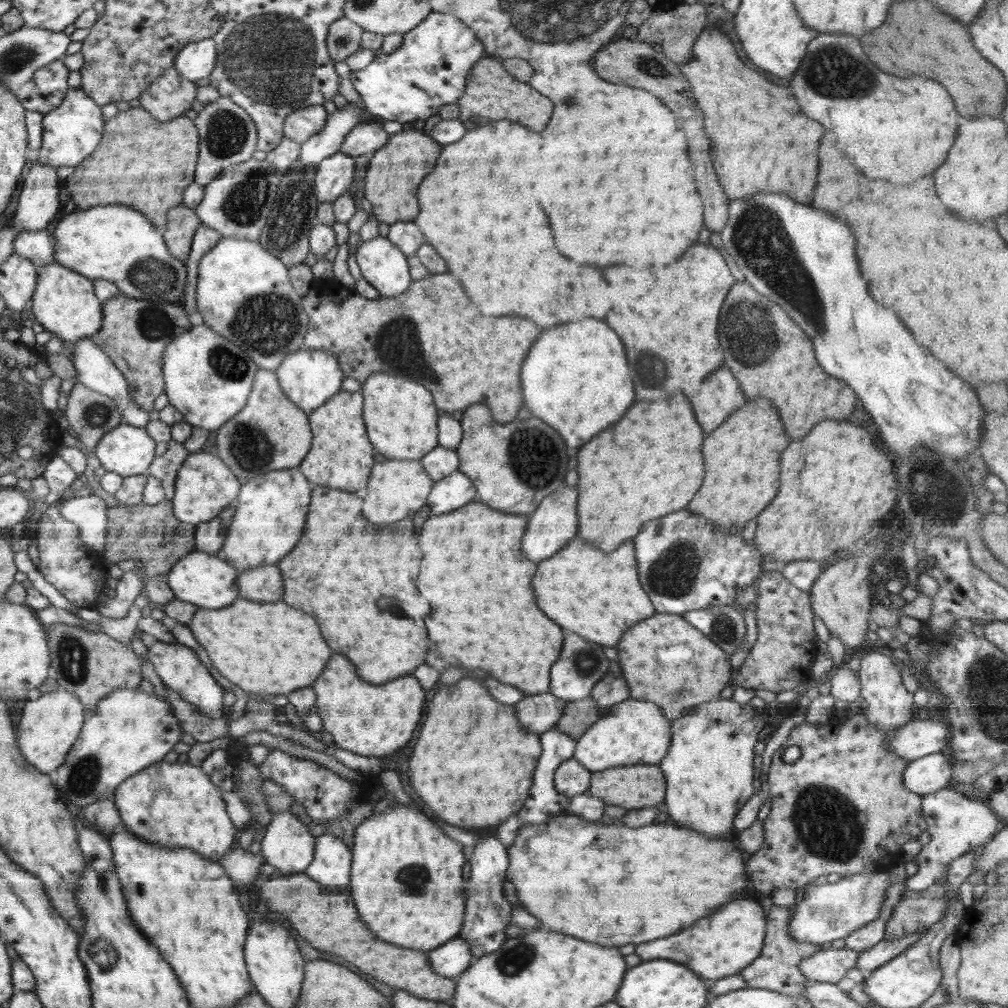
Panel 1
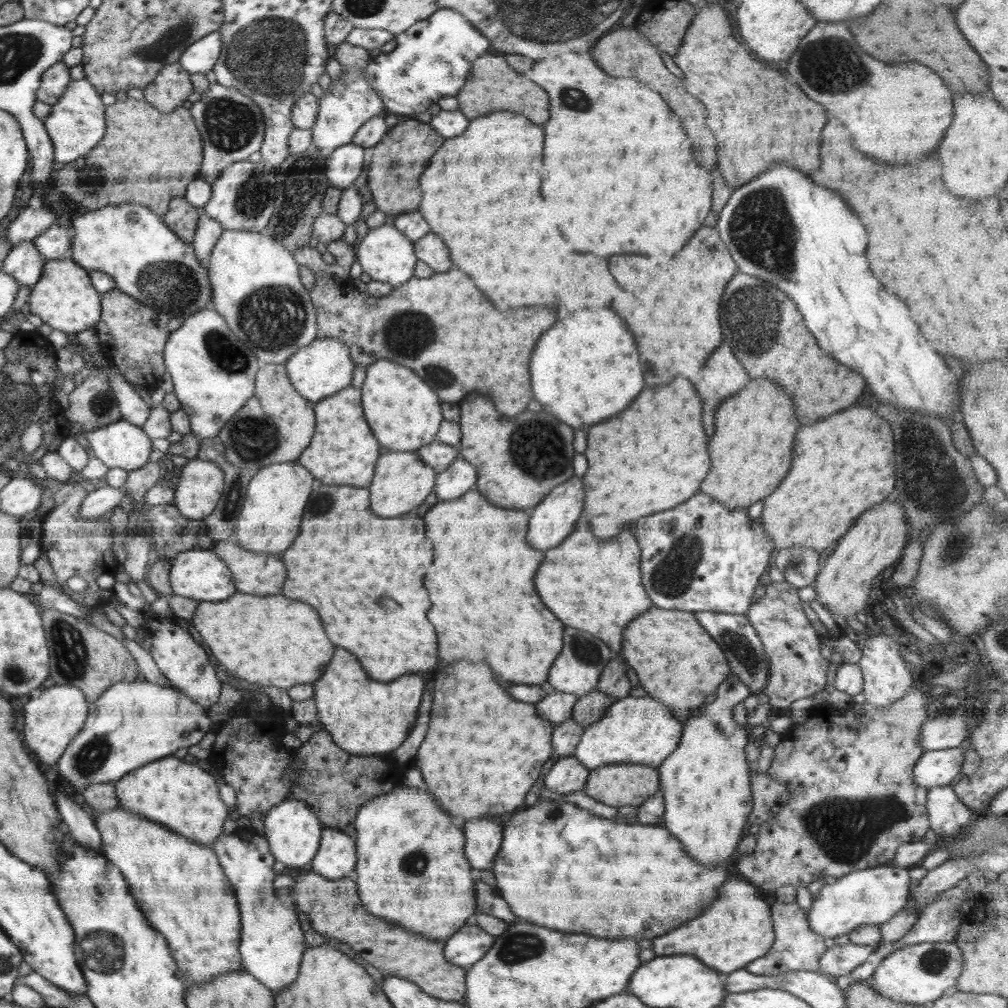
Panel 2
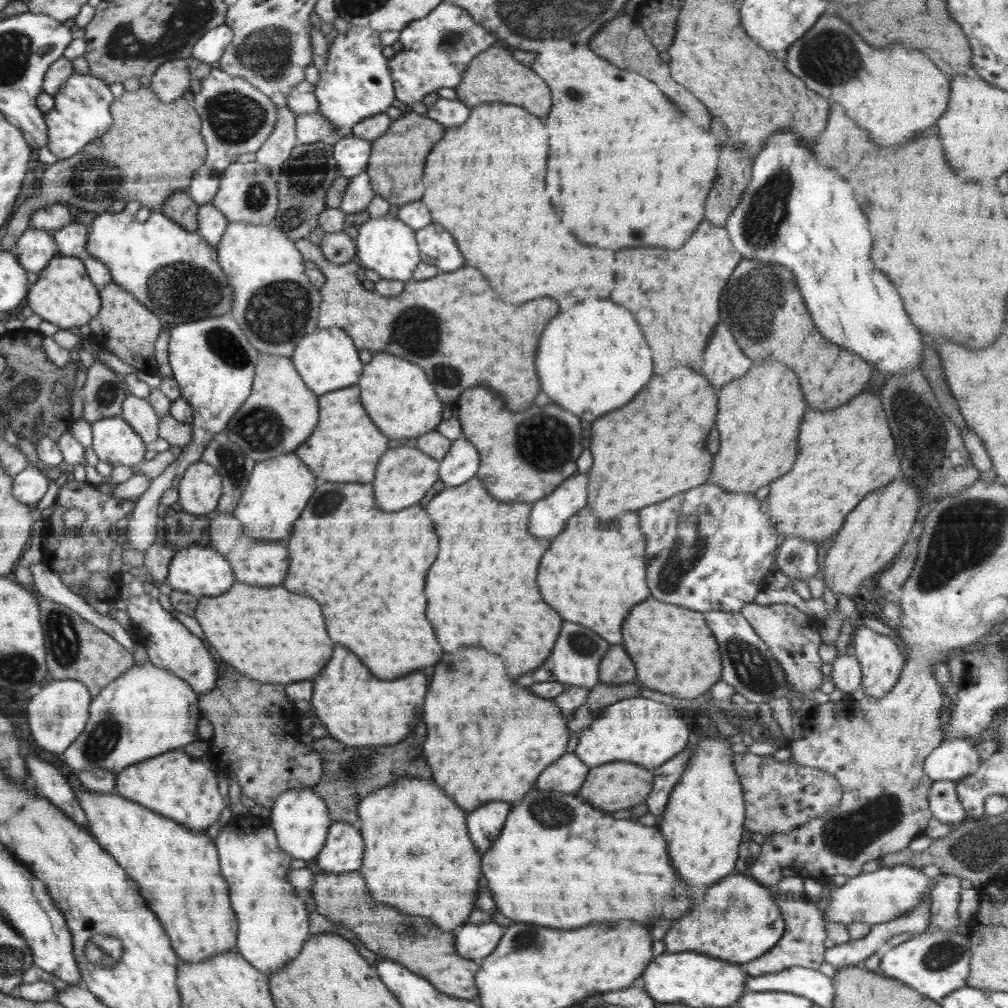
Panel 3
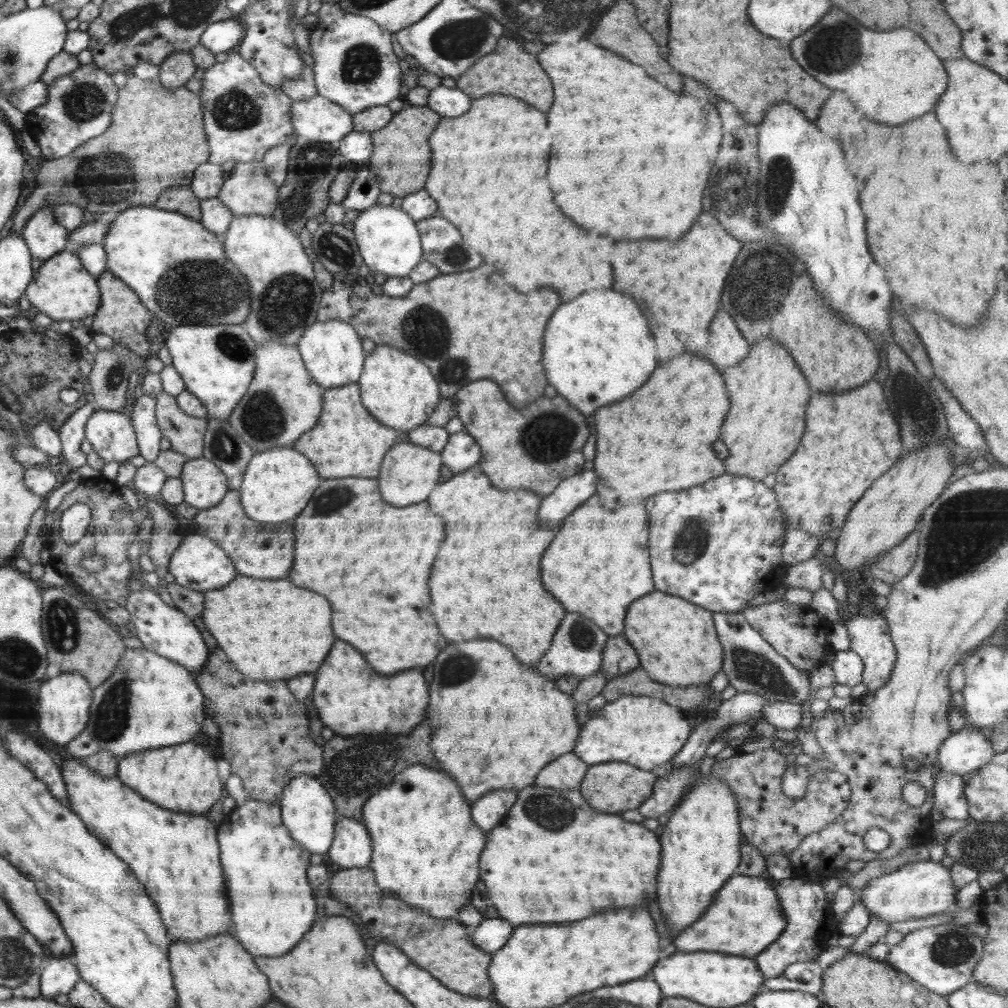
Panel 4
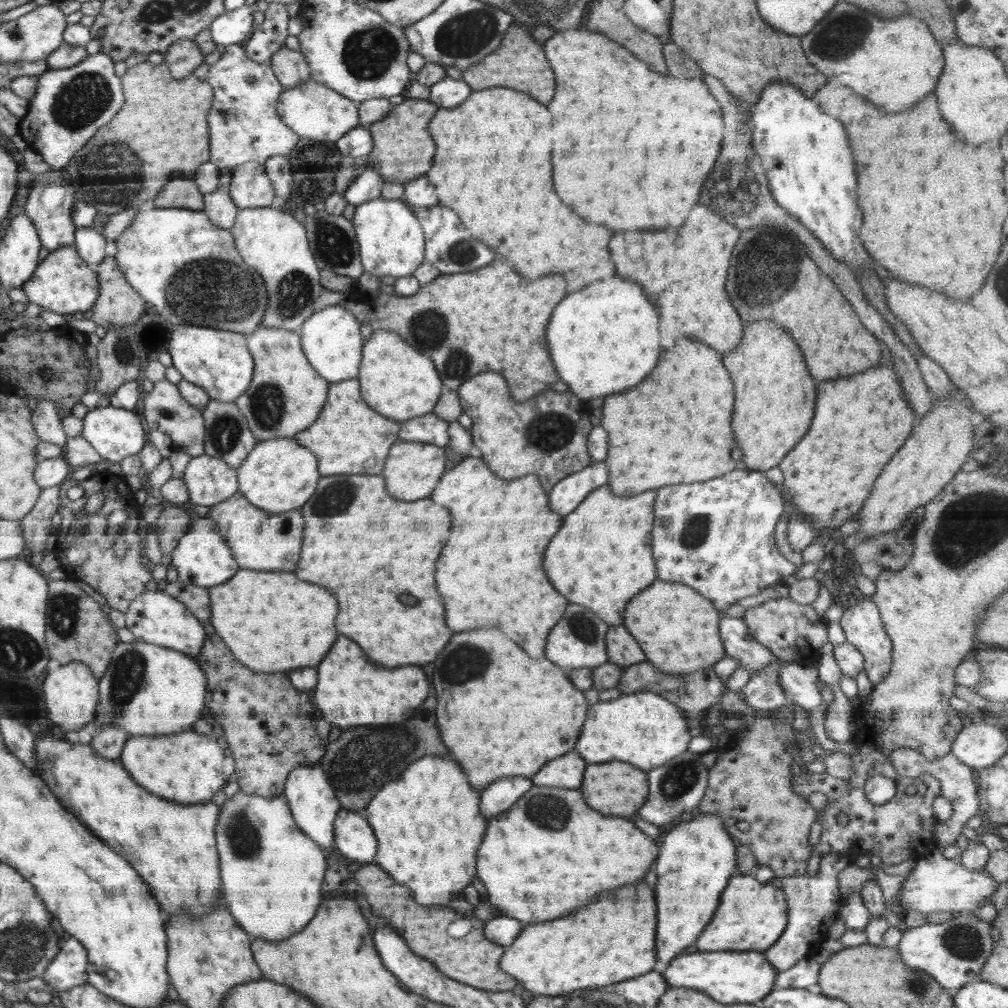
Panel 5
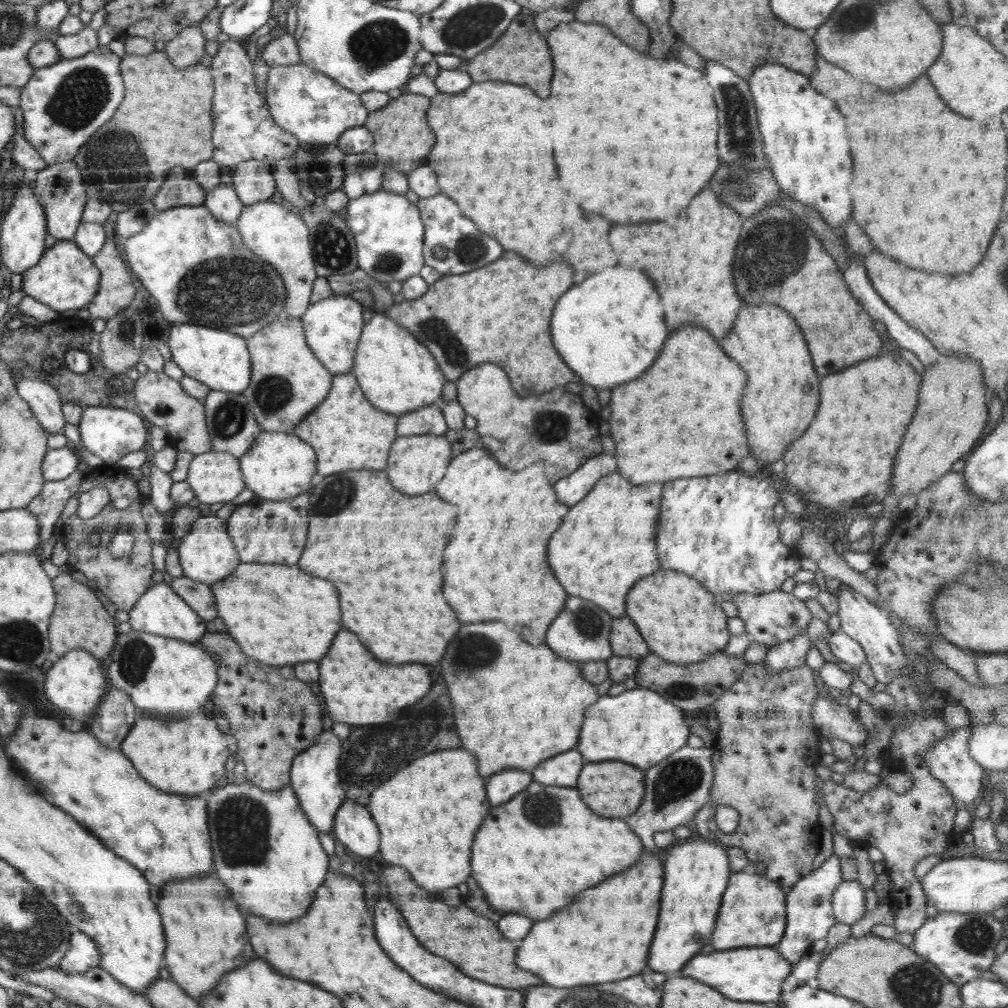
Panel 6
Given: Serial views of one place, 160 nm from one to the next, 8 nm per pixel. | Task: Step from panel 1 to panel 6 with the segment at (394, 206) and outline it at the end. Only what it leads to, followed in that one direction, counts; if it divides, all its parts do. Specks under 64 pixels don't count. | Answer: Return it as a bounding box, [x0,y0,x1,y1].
[363,92,436,174]

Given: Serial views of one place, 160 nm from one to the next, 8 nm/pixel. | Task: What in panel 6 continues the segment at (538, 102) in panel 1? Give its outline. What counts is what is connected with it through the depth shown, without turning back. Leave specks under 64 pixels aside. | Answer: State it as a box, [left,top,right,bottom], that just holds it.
[463,13,552,98]

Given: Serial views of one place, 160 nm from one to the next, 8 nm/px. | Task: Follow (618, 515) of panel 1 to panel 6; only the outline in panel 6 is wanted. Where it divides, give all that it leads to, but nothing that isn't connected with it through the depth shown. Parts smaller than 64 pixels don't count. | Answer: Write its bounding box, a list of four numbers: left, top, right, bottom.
[609,326,752,486]

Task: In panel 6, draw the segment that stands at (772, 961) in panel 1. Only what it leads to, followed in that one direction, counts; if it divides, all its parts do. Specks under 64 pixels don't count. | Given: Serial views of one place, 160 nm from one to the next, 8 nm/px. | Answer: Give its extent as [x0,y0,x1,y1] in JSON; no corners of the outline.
[774,852,842,965]

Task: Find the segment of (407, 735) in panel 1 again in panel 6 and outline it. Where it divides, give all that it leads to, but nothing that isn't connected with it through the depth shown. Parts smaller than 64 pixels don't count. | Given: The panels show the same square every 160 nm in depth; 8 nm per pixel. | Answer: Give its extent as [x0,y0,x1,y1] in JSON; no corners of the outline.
[317,630,432,726]

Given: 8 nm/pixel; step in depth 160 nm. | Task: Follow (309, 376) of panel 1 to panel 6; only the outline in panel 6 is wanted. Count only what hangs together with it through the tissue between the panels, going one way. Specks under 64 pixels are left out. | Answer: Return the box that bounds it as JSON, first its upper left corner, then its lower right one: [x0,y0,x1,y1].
[301,295,363,376]

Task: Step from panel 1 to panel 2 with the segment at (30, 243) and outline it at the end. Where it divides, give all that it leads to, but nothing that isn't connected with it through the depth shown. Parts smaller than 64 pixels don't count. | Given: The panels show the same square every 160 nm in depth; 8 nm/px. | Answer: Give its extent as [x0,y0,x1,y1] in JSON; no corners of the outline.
[32,226,74,259]

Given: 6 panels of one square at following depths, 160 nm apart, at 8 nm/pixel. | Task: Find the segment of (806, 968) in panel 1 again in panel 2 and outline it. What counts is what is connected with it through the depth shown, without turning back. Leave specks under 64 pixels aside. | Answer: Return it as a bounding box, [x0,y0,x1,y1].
[818,942,882,979]

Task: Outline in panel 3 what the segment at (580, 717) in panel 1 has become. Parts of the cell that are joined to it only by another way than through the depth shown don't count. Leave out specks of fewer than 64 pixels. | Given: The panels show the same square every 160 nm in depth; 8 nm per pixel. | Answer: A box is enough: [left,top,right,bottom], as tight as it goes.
[586,683,645,710]

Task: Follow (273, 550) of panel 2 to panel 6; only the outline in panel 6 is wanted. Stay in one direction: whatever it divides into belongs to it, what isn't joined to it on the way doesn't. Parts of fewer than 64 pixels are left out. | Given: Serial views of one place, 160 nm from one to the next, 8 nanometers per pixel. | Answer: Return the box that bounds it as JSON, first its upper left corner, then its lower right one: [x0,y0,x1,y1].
[239,431,317,500]

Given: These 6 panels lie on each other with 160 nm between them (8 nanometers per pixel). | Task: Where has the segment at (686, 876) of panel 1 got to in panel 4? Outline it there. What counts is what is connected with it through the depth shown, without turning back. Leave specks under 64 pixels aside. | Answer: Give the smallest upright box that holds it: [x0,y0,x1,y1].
[480,784,658,924]

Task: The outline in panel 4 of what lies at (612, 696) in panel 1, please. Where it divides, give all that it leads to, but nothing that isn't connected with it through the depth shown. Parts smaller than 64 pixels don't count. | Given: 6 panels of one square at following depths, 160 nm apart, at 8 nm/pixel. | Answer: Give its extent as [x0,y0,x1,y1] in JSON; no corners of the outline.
[600,591,723,690]

